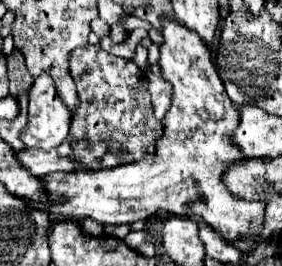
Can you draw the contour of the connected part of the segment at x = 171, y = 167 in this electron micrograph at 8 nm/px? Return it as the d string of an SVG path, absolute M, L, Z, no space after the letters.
M166 20L162 24L162 36L164 44L160 46L160 68L162 76L172 84L174 96L172 106L164 118L164 136L156 142L154 156L144 156L142 160L126 166L118 166L112 170L78 170L72 174L52 174L52 178L42 178L44 188L52 198L66 196L68 202L64 204L50 204L40 206L34 202L24 200L32 208L48 210L54 216L68 216L68 218L92 218L100 224L130 224L136 220L146 220L158 212L170 212L176 216L202 216L204 222L220 234L226 242L232 242L240 236L260 236L264 228L264 202L248 202L242 198L236 198L228 192L228 188L222 182L224 172L240 160L246 160L246 156L232 144L232 136L236 126L240 124L240 110L238 106L232 106L228 102L228 96L224 94L224 86L220 82L220 76L216 74L212 56L200 36L194 30L188 30L186 26L178 22Z

